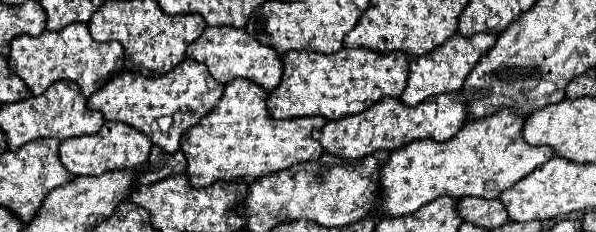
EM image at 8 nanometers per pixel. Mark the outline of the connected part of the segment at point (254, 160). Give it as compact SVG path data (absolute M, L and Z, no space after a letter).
M232 80L224 86L224 94L192 130L182 136L180 150L186 154L186 176L194 188L206 188L218 180L258 180L266 174L286 170L304 160L322 156L322 146L314 142L312 130L326 124L326 118L304 116L290 120L274 120L266 114L266 90L248 80Z

